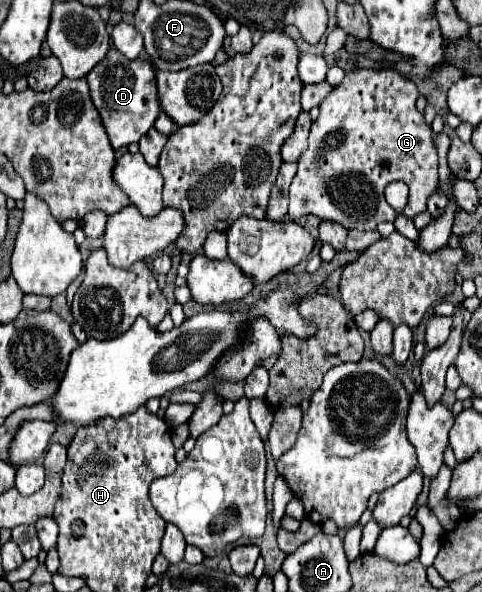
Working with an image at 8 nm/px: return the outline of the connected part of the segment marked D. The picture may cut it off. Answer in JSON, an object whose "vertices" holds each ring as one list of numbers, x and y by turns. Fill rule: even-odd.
{"vertices":[[110,48,104,62,90,70,86,76,90,84,90,94,100,118,104,122,106,134,114,150,138,142,160,116,160,100,156,94,156,72,146,60,128,60,116,48]]}

